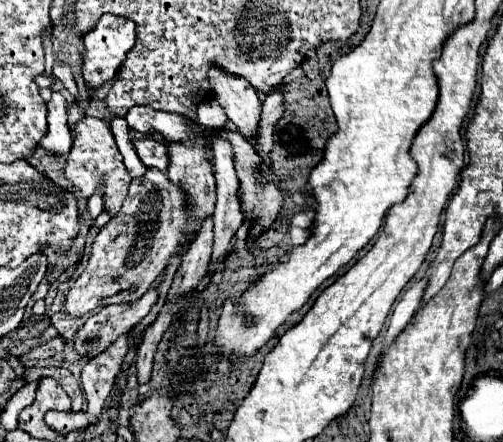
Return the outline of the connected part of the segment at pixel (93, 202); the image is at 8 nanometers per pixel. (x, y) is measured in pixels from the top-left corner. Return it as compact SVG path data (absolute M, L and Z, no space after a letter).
M101 179L101 187L89 197L89 205L87 205L87 207L89 207L89 213L91 213L93 217L97 217L99 213L103 213L103 209L105 209L105 207L103 207L103 183L105 183L105 181Z

